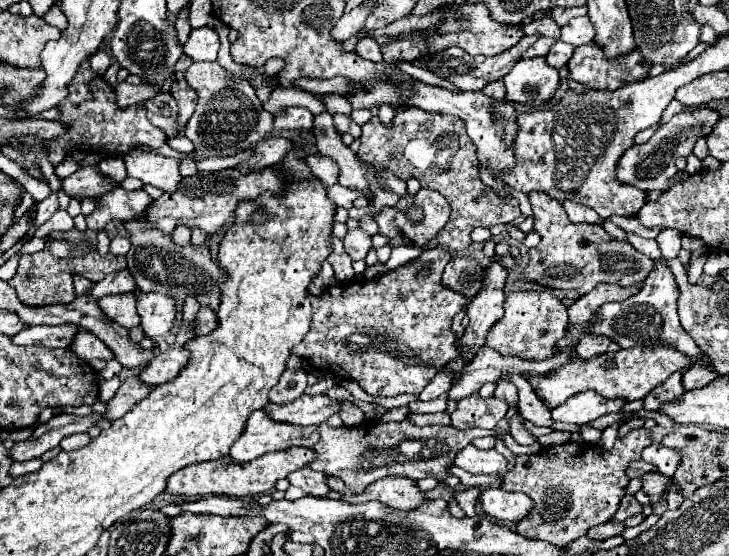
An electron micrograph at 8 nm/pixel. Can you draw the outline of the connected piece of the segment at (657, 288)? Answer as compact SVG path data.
M665 228L659 232L655 242L659 244L661 258L653 262L651 276L647 276L641 292L637 296L623 300L623 302L603 304L599 310L597 322L589 330L595 334L605 334L605 336L613 338L621 348L633 348L633 346L645 346L647 348L653 344L663 344L663 346L669 344L669 346L675 346L685 356L689 356L693 360L693 364L711 366L711 358L707 354L703 354L703 350L695 344L695 340L691 340L691 336L683 330L683 326L679 322L679 316L677 316L677 296L679 296L677 284L673 280L673 272L665 264L665 260L677 258L677 254L681 250L681 234L675 232L673 228Z

